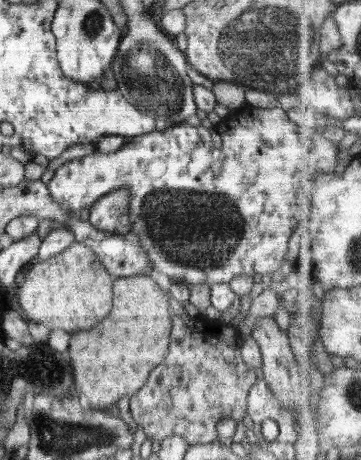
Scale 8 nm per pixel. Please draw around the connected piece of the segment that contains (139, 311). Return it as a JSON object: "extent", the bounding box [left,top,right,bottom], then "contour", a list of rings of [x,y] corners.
{"extent":[69,274,173,411],"contour":[[[149,274],[117,279],[113,283],[113,309],[107,319],[91,333],[73,335],[69,347],[71,367],[77,391],[89,399],[91,408],[107,411],[121,397],[135,395],[145,385],[153,367],[165,359],[173,327],[167,295]]]}

